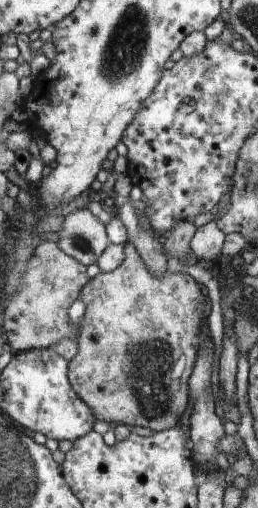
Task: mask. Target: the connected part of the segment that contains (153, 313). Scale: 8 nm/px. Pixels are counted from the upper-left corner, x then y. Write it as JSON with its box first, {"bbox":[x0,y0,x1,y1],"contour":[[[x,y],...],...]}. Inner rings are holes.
{"bbox":[69,243,205,432],"contour":[[[128,243],[125,247],[125,262],[116,271],[95,276],[90,283],[81,291],[80,301],[86,306],[86,314],[81,323],[81,335],[77,338],[80,345],[78,357],[70,362],[69,378],[72,387],[76,389],[76,393],[94,410],[95,416],[100,421],[115,423],[115,425],[126,424],[129,426],[142,426],[148,428],[152,432],[161,432],[168,428],[174,427],[179,420],[179,415],[185,409],[187,403],[187,377],[191,373],[193,363],[196,363],[199,350],[199,329],[201,329],[201,321],[205,317],[205,297],[199,289],[199,285],[191,279],[191,275],[187,273],[170,273],[166,271],[162,276],[156,276],[151,271],[140,252],[136,247]]]}

